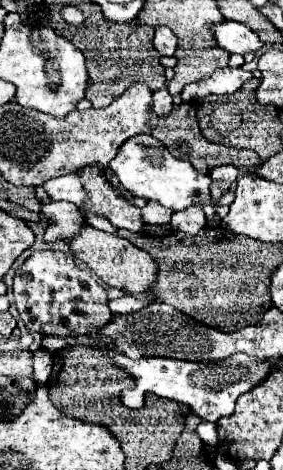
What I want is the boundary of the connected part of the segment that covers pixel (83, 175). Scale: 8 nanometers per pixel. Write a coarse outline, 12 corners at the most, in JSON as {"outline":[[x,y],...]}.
{"outline":[[86,166],[80,180],[90,212],[116,228],[140,232],[140,208],[120,198],[100,168]]}

